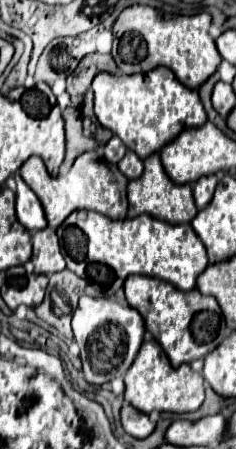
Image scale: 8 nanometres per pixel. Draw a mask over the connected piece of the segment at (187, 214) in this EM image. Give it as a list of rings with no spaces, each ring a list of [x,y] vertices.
[[[153,153],[151,157],[145,159],[145,171],[139,179],[129,181],[127,195],[129,195],[129,217],[137,217],[141,213],[147,213],[147,215],[157,217],[161,221],[177,225],[177,223],[191,223],[193,217],[197,215],[191,185],[173,183],[161,165],[159,153]]]

